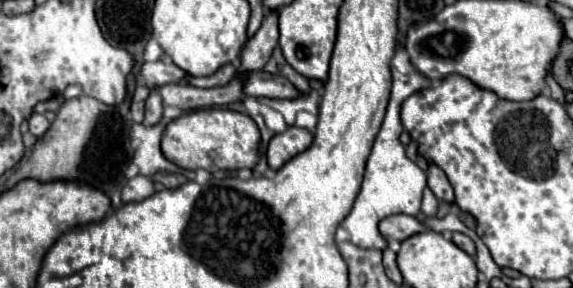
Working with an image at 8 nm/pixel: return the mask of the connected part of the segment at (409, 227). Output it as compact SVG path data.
M390 215L378 223L378 229L384 239L404 241L410 235L424 231L424 225L420 225L420 221L410 215Z

